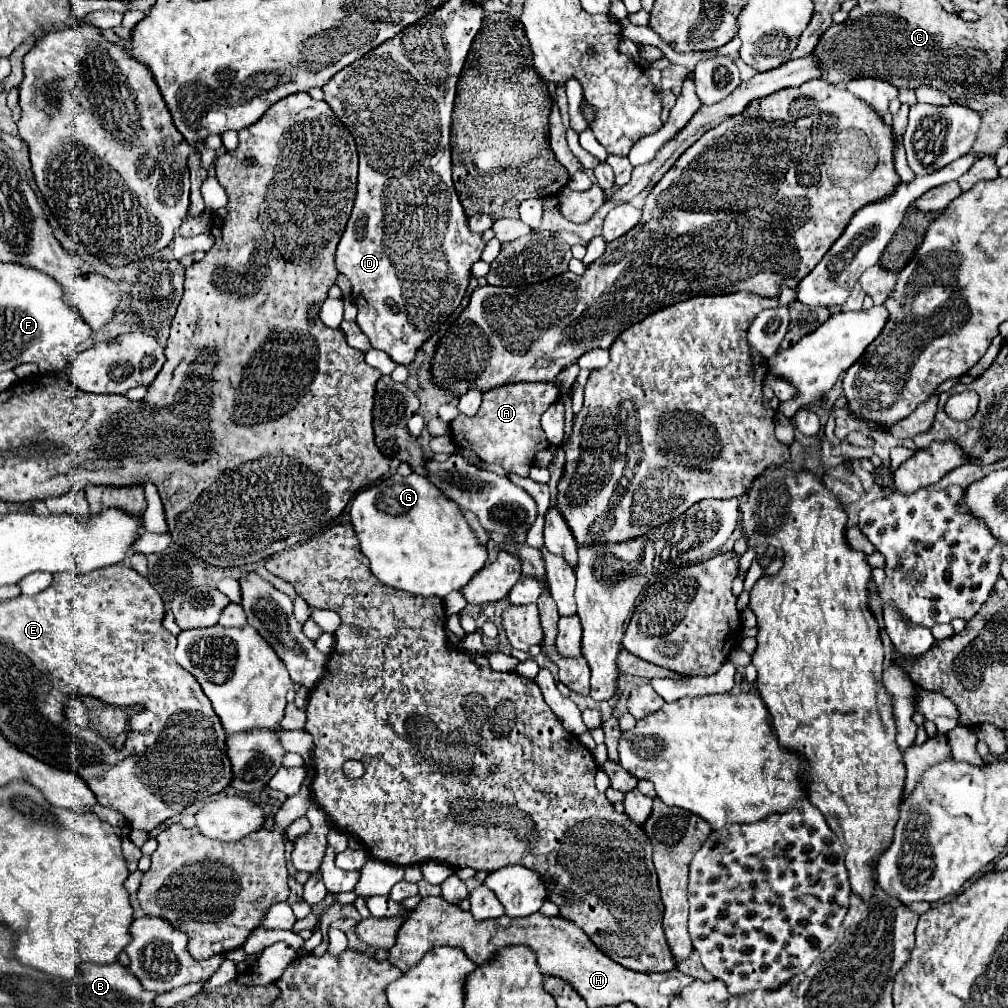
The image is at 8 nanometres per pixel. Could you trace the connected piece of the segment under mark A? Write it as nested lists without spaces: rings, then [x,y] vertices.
[[[521,382],[521,384],[513,384],[513,386],[501,386],[495,390],[489,390],[483,394],[483,402],[479,408],[479,414],[473,418],[467,418],[463,414],[459,414],[453,422],[451,422],[451,432],[453,432],[453,442],[461,448],[471,448],[477,452],[477,456],[481,456],[485,462],[489,464],[499,464],[503,466],[507,472],[515,472],[517,476],[527,476],[529,468],[533,466],[533,456],[537,450],[541,450],[547,442],[545,442],[545,432],[541,430],[541,414],[559,400],[561,390],[559,386],[551,384],[551,382]]]

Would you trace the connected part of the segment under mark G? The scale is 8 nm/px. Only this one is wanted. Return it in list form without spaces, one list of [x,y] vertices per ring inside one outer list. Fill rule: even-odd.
[[[415,472],[409,476],[393,474],[373,488],[357,492],[349,514],[373,576],[409,594],[445,598],[449,592],[467,586],[487,560],[487,548],[479,544],[459,506]]]

